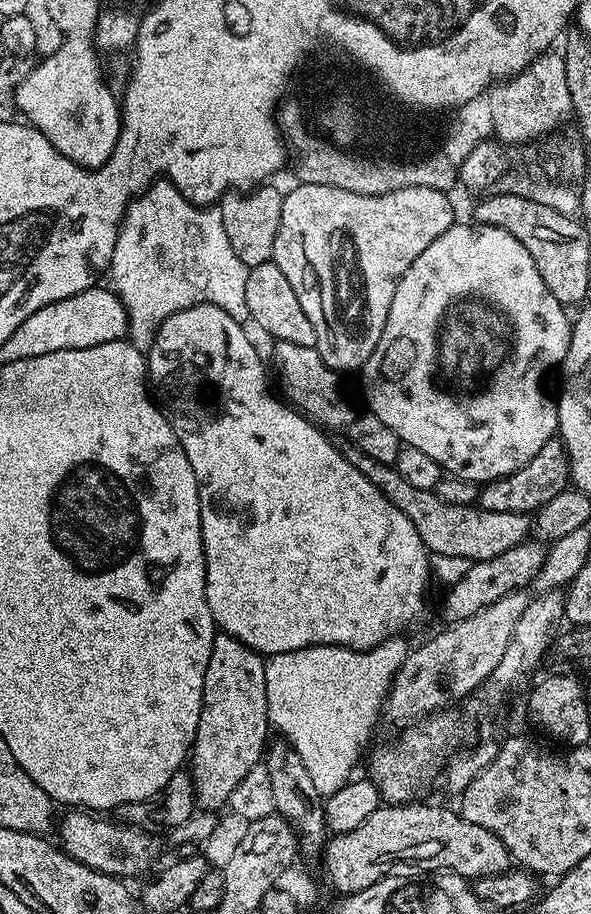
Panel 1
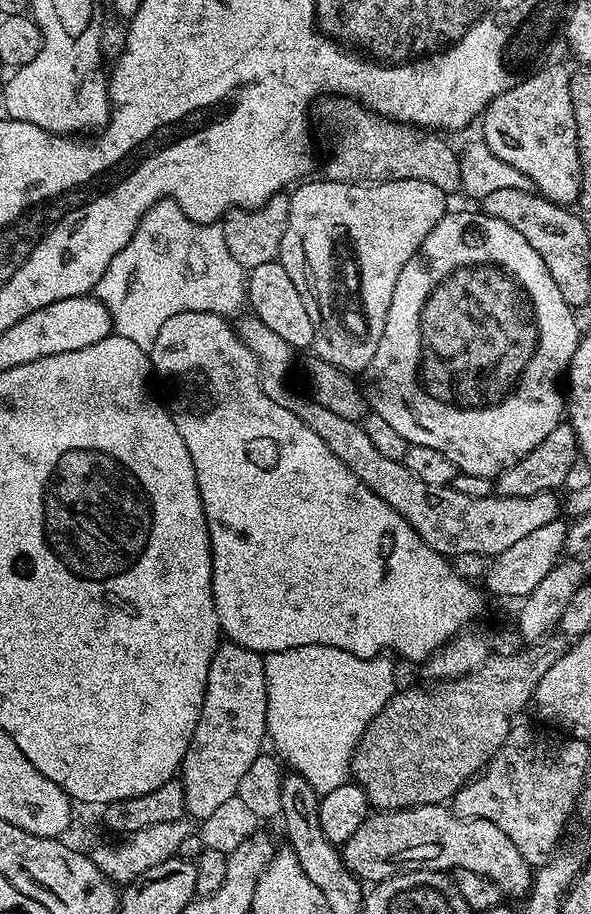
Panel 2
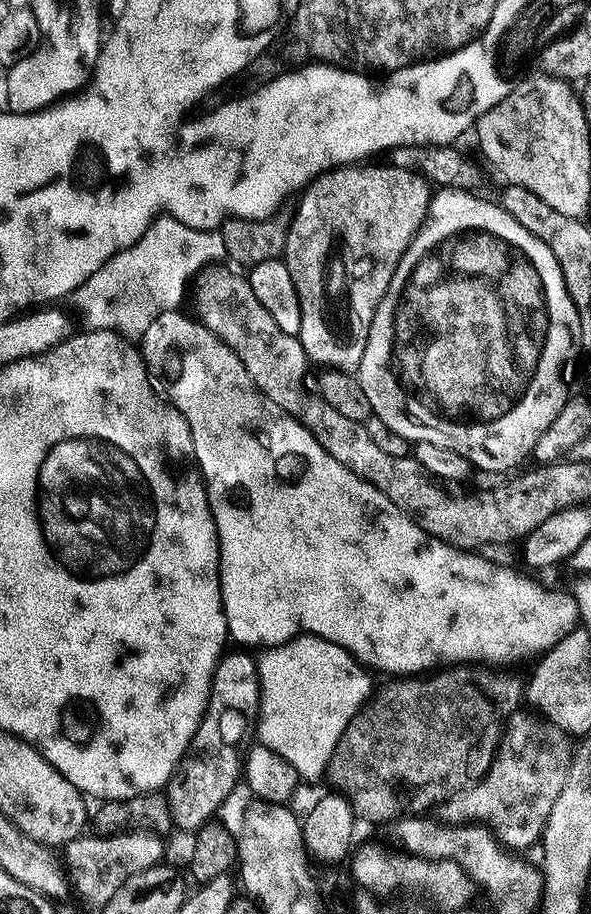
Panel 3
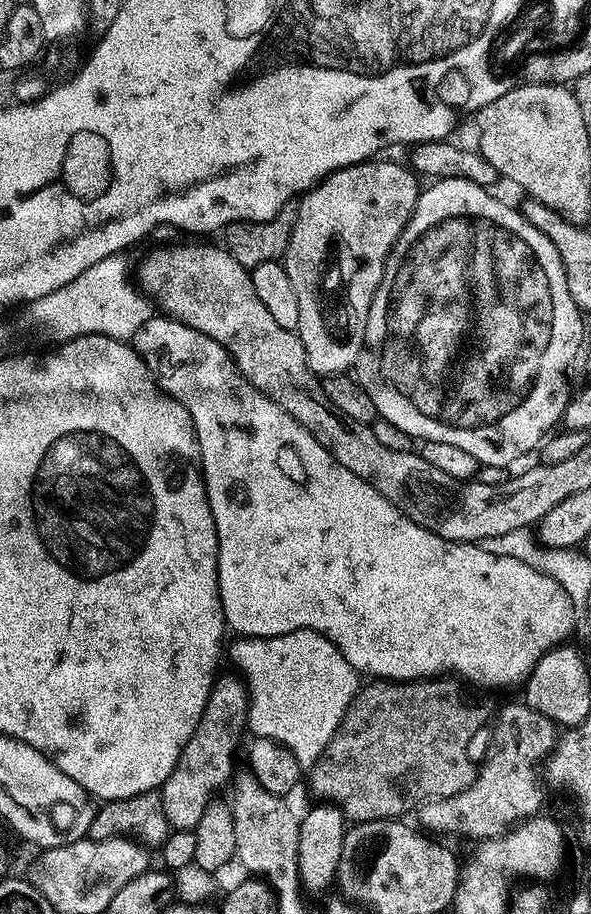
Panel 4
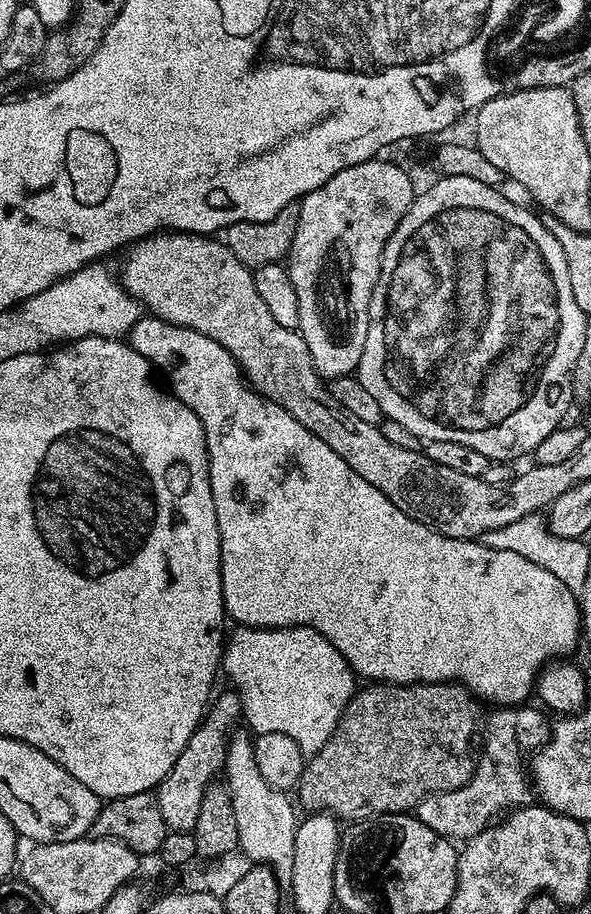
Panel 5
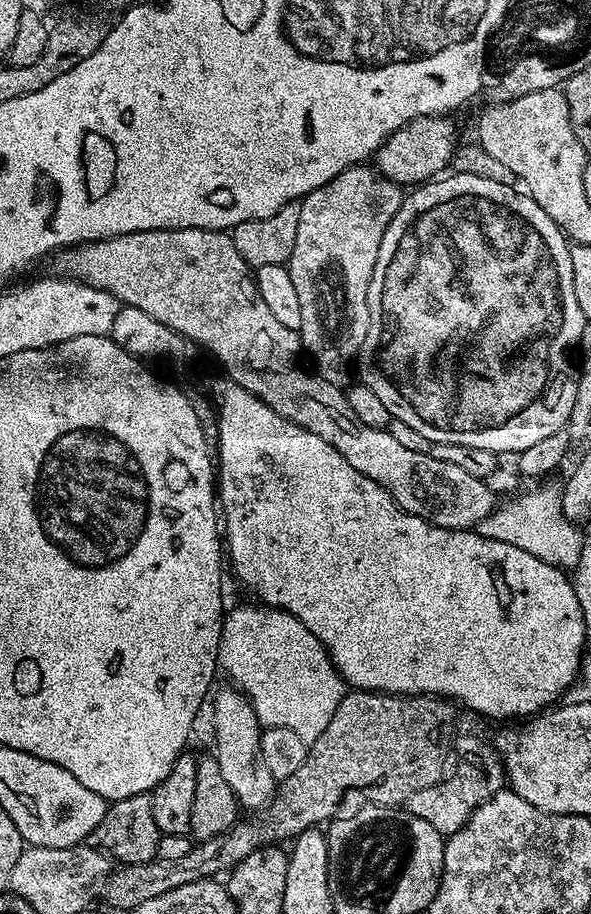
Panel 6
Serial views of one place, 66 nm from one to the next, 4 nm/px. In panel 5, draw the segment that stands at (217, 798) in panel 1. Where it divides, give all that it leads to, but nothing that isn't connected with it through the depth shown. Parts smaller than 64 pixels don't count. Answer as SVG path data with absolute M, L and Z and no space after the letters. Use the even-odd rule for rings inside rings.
M227 691L222 693L221 696L219 693L211 701L204 719L201 720L200 725L194 730L190 742L186 742L182 754L178 754L178 762L174 762L174 766L170 766L166 778L162 778L162 782L155 789L154 795L158 802L158 810L162 810L162 822L166 822L169 832L192 832L195 829L198 822L198 809L202 806L202 794L206 794L209 786L221 775L224 759L228 753L229 737L226 734L231 733L237 727L236 719L239 721L242 716L242 705L239 695L235 691Z

